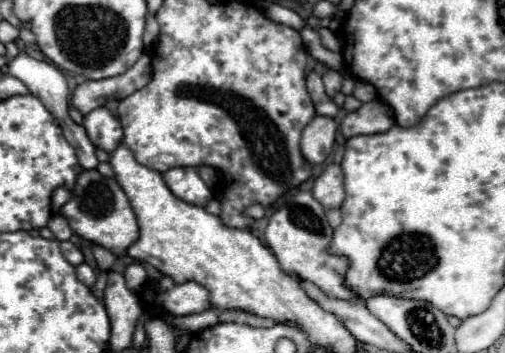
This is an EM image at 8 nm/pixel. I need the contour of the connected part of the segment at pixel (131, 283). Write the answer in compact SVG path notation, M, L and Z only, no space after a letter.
M129 265L125 269L123 277L125 277L125 283L127 283L127 287L131 291L139 291L147 281L147 273L145 273L145 269L141 265Z

